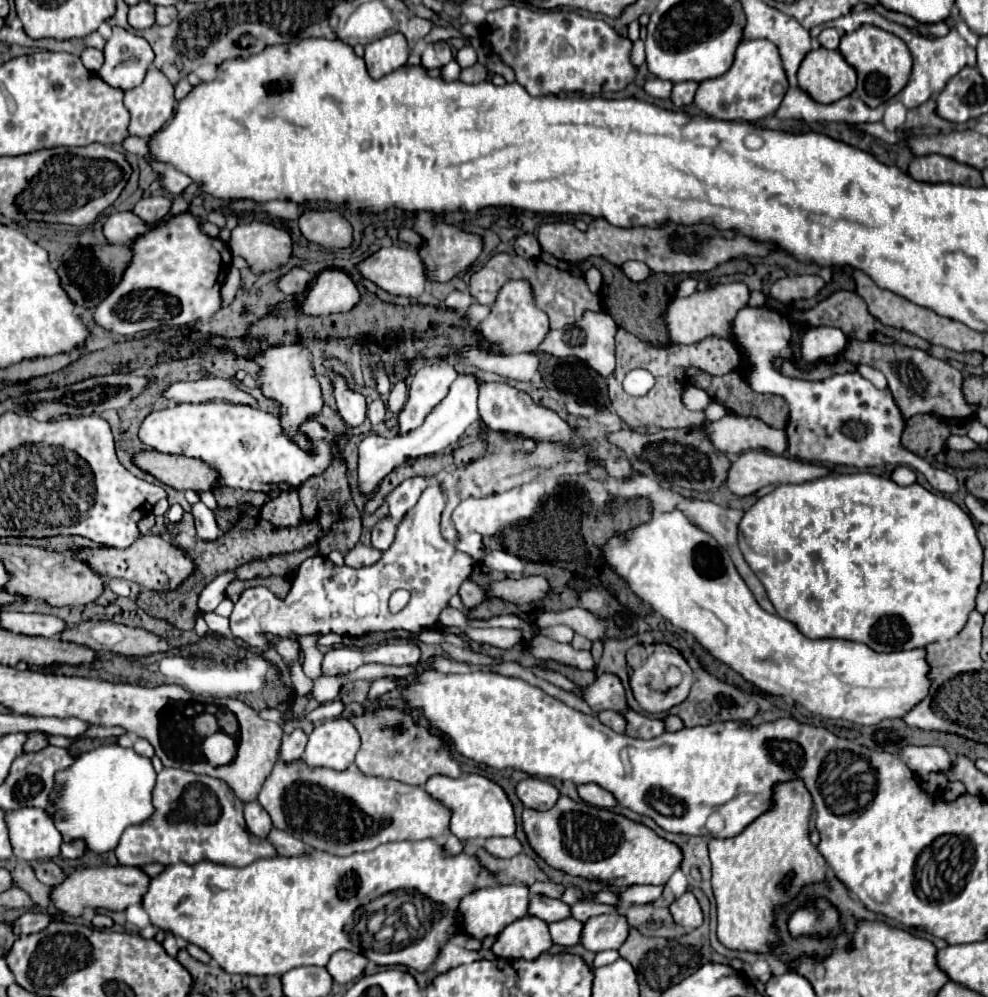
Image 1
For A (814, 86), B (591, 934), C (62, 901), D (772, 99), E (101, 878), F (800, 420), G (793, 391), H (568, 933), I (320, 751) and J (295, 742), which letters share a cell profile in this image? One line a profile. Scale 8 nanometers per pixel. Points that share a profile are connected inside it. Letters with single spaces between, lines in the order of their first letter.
A
B
C E
D
F G
H
I
J

